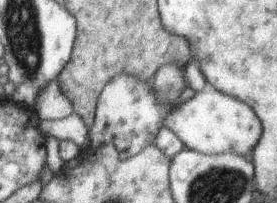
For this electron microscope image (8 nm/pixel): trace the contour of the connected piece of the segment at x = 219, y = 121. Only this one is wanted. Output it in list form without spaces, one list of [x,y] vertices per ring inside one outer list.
[[[207,85],[195,97],[181,101],[179,109],[167,115],[167,127],[177,134],[185,148],[205,155],[223,155],[223,153],[237,153],[241,157],[249,155],[249,149],[255,145],[257,137],[261,135],[261,125],[257,115],[239,99],[217,91]]]

